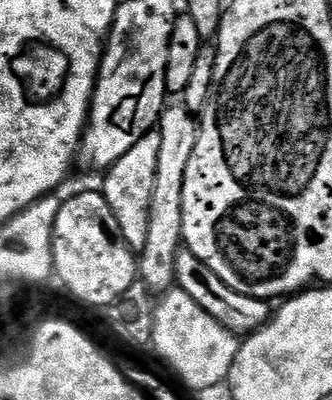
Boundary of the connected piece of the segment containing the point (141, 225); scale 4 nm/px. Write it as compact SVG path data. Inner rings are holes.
M157 130L149 131L116 165L105 172L106 184L100 187L102 196L108 201L108 209L116 217L116 225L120 225L120 233L124 241L135 253L144 249L148 242L148 221L152 217L152 189L156 185L156 164L160 157L160 137Z

